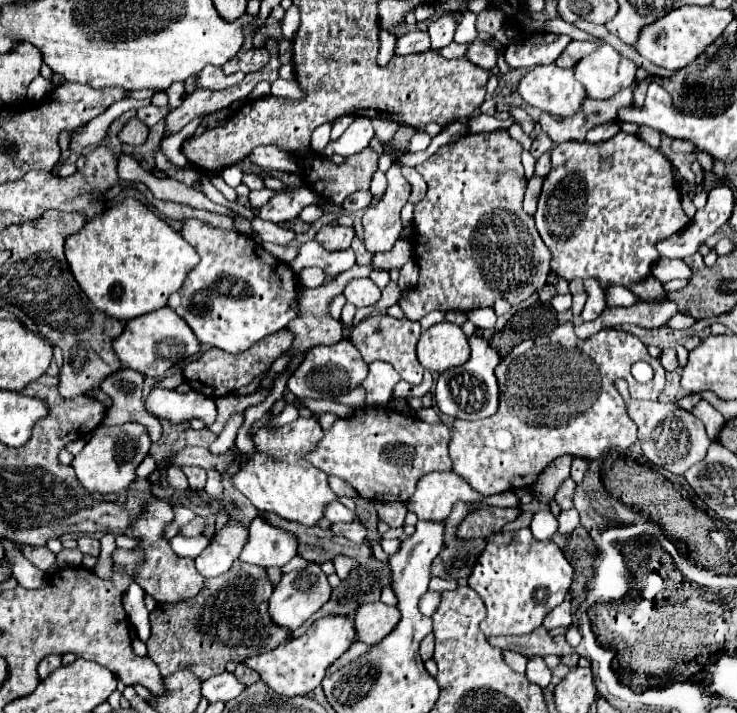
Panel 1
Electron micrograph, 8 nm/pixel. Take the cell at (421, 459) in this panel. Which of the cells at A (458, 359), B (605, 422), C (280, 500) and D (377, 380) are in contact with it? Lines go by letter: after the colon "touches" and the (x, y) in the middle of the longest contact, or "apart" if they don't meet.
A: apart
B: touches (448, 449)
C: touches (310, 453)
D: touches (377, 406)

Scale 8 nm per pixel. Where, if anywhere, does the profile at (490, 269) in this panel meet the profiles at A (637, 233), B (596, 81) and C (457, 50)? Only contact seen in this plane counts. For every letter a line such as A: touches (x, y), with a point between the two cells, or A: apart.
A: touches (543, 242)
B: apart
C: apart

